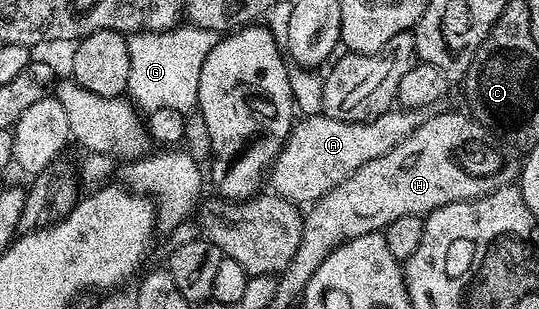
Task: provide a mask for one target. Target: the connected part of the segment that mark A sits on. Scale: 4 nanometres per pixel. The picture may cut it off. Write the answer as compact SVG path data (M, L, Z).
M393 108L382 116L369 122L347 122L328 118L322 112L301 117L293 125L282 152L270 167L266 182L271 193L287 202L311 204L317 202L327 190L342 184L358 168L370 160L378 160L378 156L386 156L406 136L410 136L424 123L426 117L423 110L406 110Z

